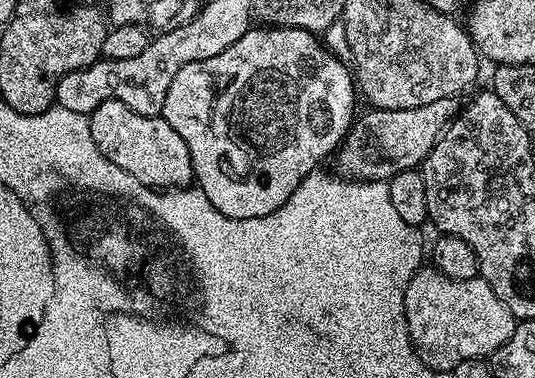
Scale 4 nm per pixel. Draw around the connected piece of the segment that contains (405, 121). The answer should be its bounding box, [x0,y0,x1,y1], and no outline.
[334,96,459,181]

